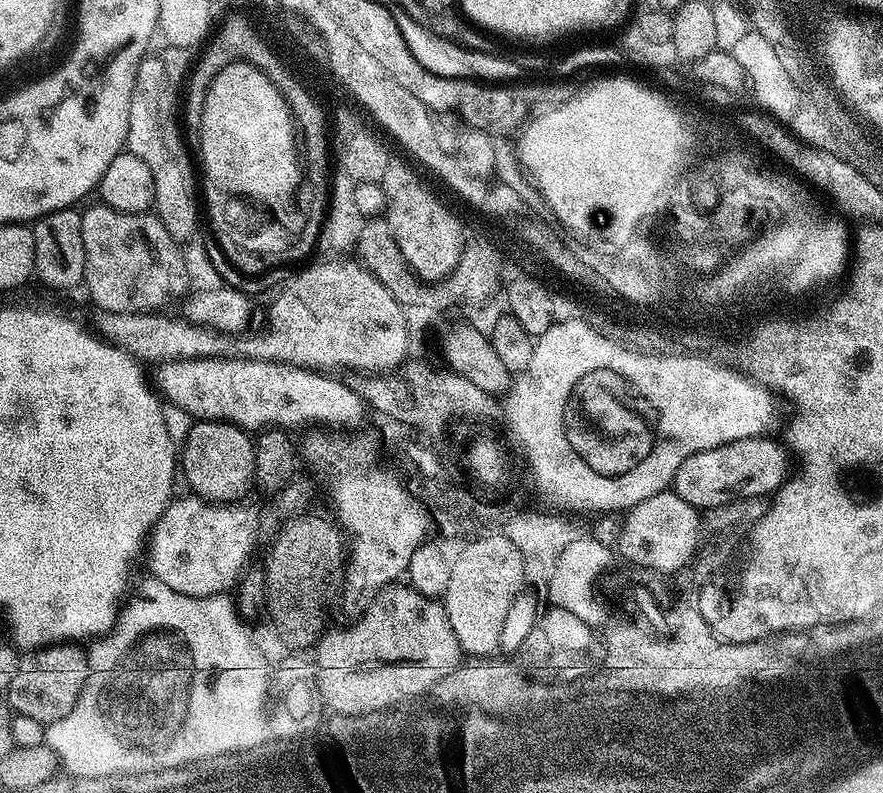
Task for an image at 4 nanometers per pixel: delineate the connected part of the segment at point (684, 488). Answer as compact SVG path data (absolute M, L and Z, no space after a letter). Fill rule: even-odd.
M751 436L748 440L735 440L686 458L686 462L682 462L676 471L674 491L697 510L722 506L734 499L767 497L775 493L789 475L789 457L781 445L780 449L774 441L768 439Z

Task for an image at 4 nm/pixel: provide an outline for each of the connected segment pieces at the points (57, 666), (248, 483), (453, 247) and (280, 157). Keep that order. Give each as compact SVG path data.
M52 642L19 657L14 678L6 689L6 699L15 715L35 718L47 726L74 710L88 677L88 653L80 647L76 642Z
M201 420L193 423L188 439L182 444L182 457L180 464L182 476L188 479L188 484L193 493L201 500L213 504L235 504L252 488L255 481L255 454L256 445L253 437L237 424L230 424L227 420Z
M418 188L399 191L399 195L393 196L392 208L386 212L386 219L388 231L392 233L394 242L398 242L398 250L402 250L406 262L421 281L442 280L454 270L454 266L458 266L460 251L466 243L460 229L462 220L448 216L431 195L425 195Z
M231 64L222 69L214 78L214 82L208 88L208 93L204 99L204 109L200 119L200 130L198 139L200 139L200 160L204 163L202 166L203 174L211 174L212 180L216 184L224 184L224 188L232 188L232 192L256 192L256 196L284 196L287 192L292 192L292 184L296 184L296 160L299 156L292 156L292 140L298 135L295 120L292 119L292 112L288 108L288 103L284 101L284 95L279 92L266 78L266 74L260 71L253 64Z

